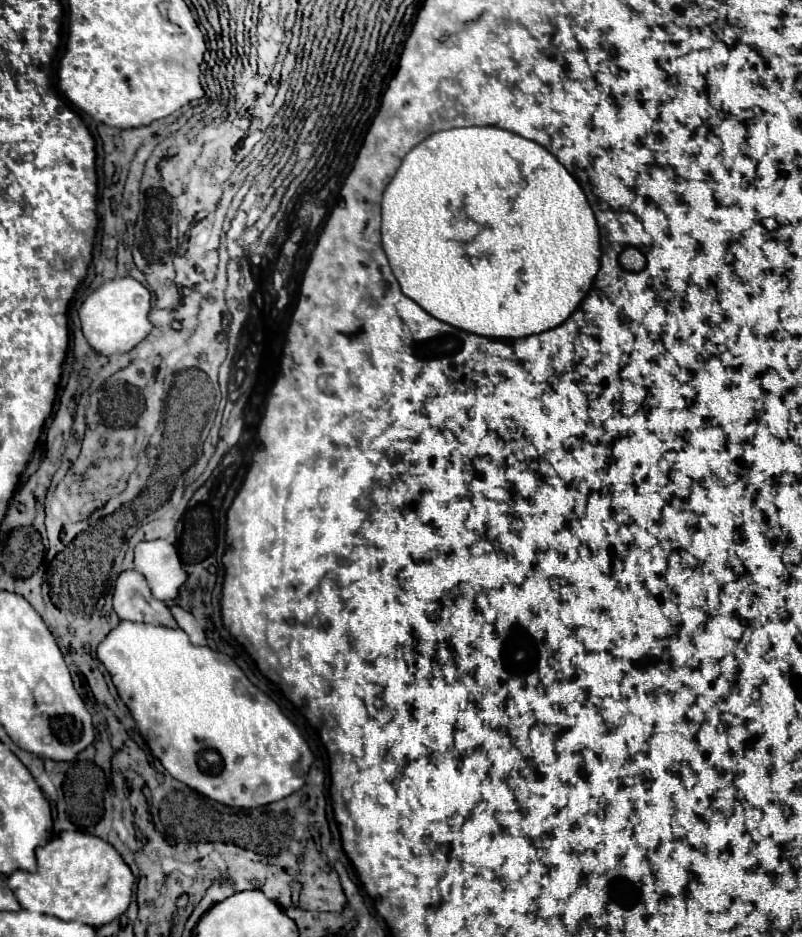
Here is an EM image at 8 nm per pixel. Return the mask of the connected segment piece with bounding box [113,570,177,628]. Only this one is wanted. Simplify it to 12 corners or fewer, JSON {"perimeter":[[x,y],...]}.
{"perimeter":[[143,574],[117,578],[113,610],[121,620],[177,628]]}

